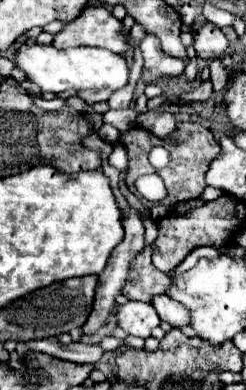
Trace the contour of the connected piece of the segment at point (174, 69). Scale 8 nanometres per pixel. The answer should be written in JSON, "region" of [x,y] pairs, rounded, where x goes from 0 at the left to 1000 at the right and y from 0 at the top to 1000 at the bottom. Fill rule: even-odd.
{"region":[[[593,95],[569,115],[569,131],[585,146],[585,213],[618,213],[650,197],[724,197],[748,187],[756,156],[667,141],[667,131],[650,131],[650,110],[634,95]]]}

